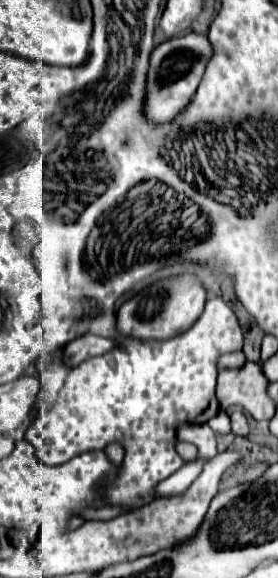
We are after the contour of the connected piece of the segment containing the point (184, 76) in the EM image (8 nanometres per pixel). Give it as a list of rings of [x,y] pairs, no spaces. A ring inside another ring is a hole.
[[[187,33],[183,37],[173,37],[159,43],[149,57],[143,115],[157,125],[173,121],[173,117],[189,105],[193,93],[197,91],[197,85],[201,83],[205,63],[209,61],[209,57],[211,57],[211,43],[205,35]]]

